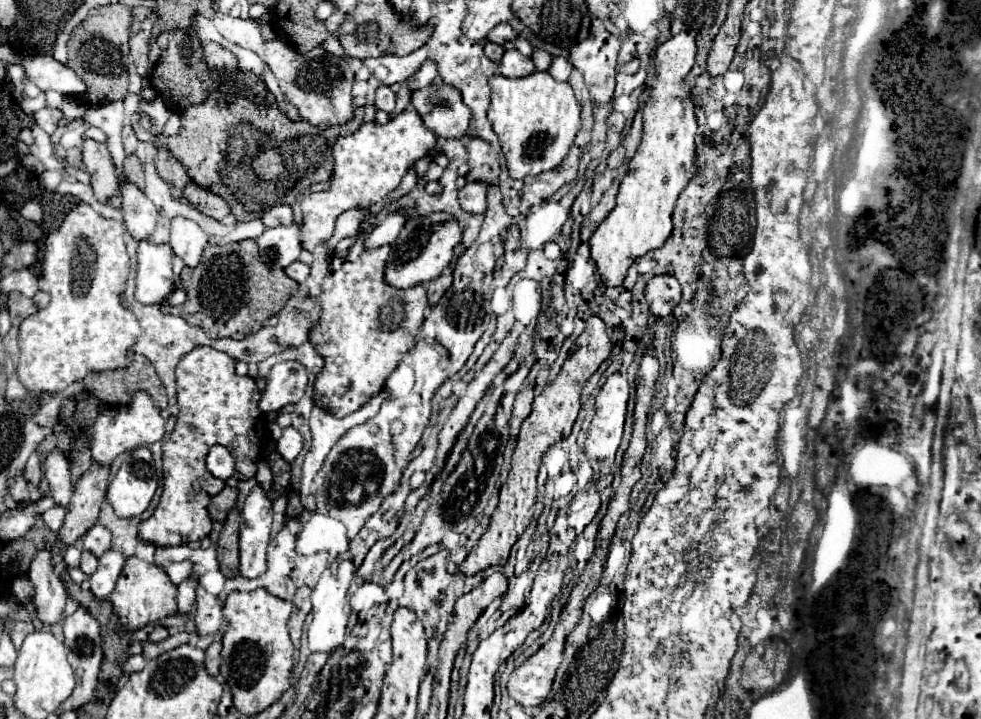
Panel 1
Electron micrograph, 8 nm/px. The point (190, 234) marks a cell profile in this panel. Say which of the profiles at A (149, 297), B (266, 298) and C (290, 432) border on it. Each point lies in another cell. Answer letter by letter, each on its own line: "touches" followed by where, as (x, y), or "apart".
A: touches (171, 249)
B: touches (199, 261)
C: apart

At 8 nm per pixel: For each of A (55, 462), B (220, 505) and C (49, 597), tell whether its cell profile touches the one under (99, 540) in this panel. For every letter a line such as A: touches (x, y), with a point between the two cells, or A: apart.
A: apart
B: apart
C: apart

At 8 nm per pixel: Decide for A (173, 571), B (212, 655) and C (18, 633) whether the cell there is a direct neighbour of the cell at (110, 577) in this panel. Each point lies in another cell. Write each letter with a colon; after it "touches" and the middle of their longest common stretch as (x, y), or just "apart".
A: apart
B: apart
C: apart

